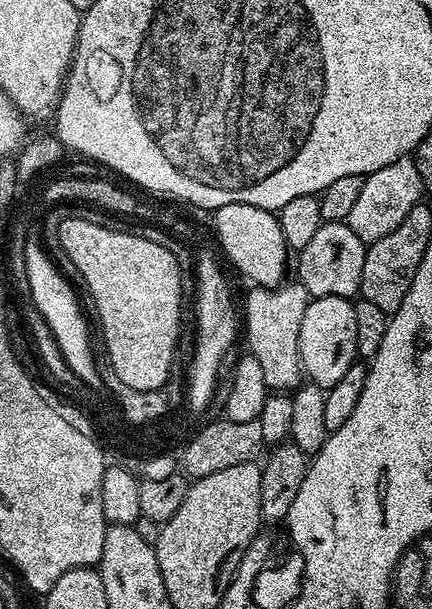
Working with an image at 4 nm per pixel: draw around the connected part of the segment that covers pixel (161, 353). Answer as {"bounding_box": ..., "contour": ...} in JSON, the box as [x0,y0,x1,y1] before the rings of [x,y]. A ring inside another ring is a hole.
{"bounding_box":[60,218,183,390],"contour":[[[70,218],[60,224],[60,244],[83,277],[84,290],[94,301],[93,313],[98,313],[97,325],[102,326],[107,341],[112,368],[124,384],[141,390],[160,390],[170,378],[174,366],[174,349],[178,346],[178,321],[182,318],[183,267],[170,258],[174,252],[169,245],[161,246],[153,237],[146,242],[122,242],[122,234],[99,232],[93,223]]]}

